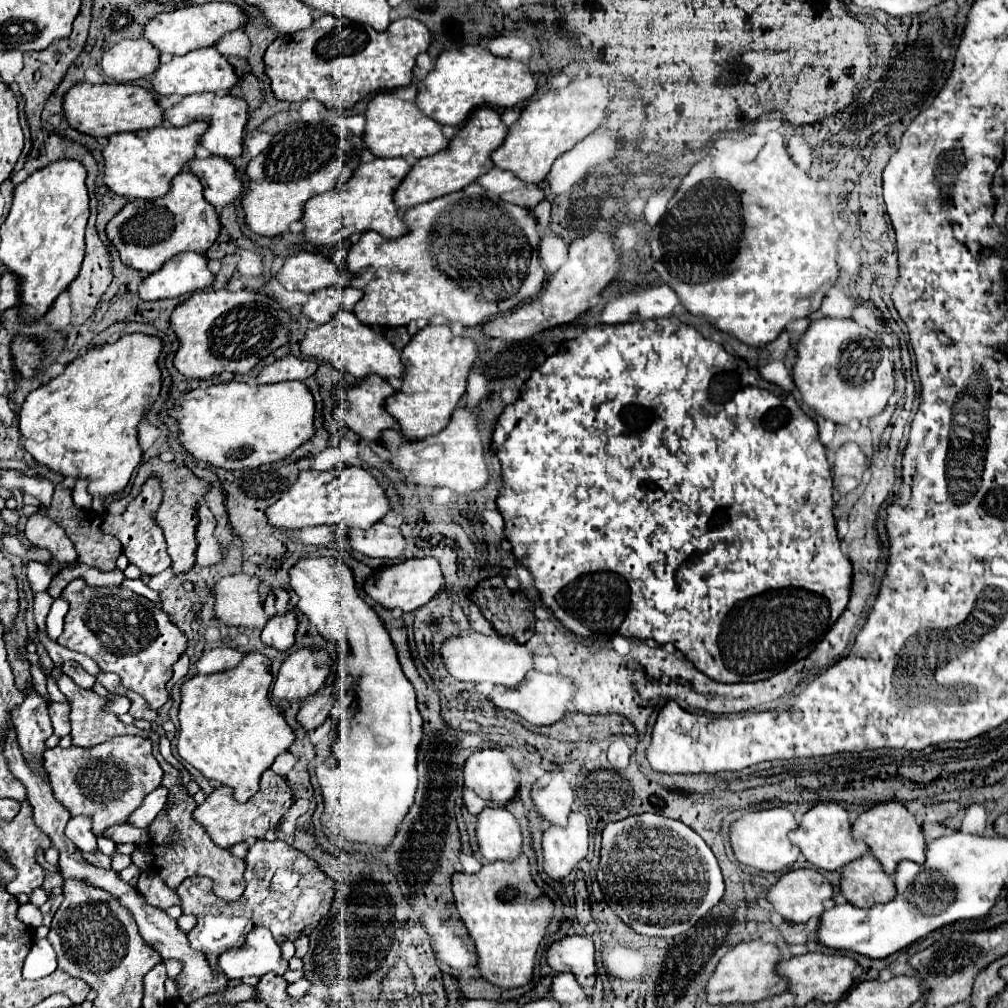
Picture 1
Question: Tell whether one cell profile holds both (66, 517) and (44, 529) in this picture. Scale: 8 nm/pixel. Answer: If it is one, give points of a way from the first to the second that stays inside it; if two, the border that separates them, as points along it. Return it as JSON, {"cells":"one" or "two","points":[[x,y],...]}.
{"cells":"two","points":[[47,509],[46,514],[48,518],[63,527],[67,537],[75,544],[78,561]]}

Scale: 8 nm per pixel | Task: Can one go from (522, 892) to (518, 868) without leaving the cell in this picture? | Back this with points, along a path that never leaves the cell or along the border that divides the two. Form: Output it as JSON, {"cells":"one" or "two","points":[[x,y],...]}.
{"cells":"one","points":[[522,880]]}

